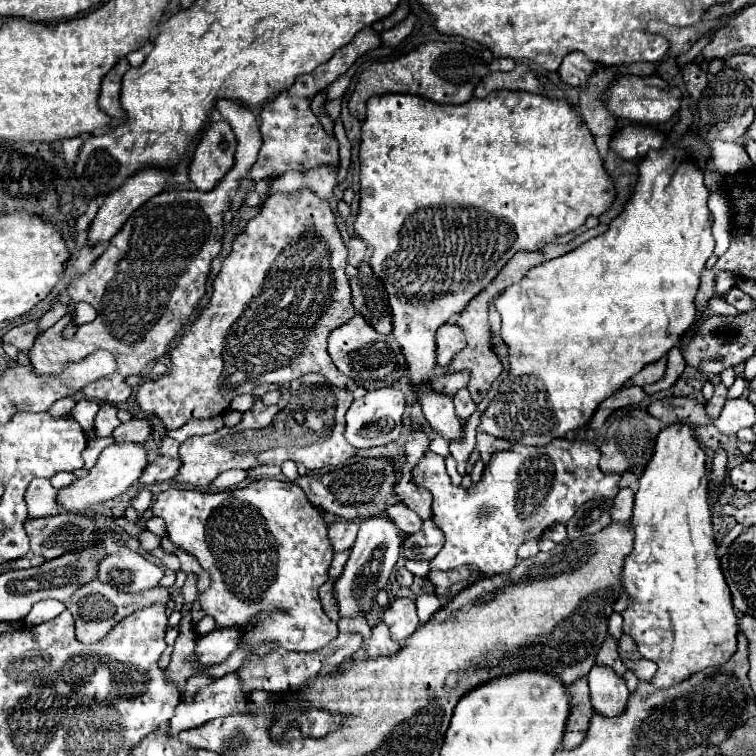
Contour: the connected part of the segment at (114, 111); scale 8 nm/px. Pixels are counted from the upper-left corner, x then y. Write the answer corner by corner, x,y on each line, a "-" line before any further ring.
121,59
105,77
101,83
101,95
99,95
99,109
105,111
113,119
125,119
125,113
119,105
119,91
121,91
121,77
129,69
129,61

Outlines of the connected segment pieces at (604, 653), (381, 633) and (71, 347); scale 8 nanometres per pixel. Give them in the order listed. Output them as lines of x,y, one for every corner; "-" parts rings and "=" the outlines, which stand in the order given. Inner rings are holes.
611,635
603,641
603,645
601,645
599,653
597,653
597,661
599,661
601,665
613,667
617,675
623,675
623,673
627,671
625,663
623,663
621,657
619,657
619,645
617,645
617,639
611,637
=
381,621
375,629
373,629
373,637
371,637
371,641
363,647
365,651
367,651
367,655
369,657
391,657
391,655
395,655
399,649
401,649
401,645
391,637
391,631
387,629
387,625
=
219,99
215,107
223,119
229,121
237,137
233,169
209,193
187,189
163,191
127,219
119,233
109,241
105,253
85,275
77,277
67,287
71,297
69,305
75,307
75,303
85,301
95,307
97,319
79,325
73,339
63,339
63,327
73,321
73,313
65,313
65,317
61,317
51,329
39,335
29,351
35,373
55,377
63,373
69,363
81,361
97,349
107,349
117,361
117,371
89,383
81,393
89,399
121,405
131,395
131,387
125,385
125,377
139,375
147,365
161,359
171,349
183,327
189,325
207,291
211,263
221,253
223,215
231,205
239,181
247,177
261,149
261,133
255,113
239,103
223,99

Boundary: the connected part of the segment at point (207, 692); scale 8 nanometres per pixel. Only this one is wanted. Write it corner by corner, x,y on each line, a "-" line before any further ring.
233,671
211,681
211,685
199,689
189,705
181,699
175,709
175,715
171,717
169,731
171,735
177,735
183,729
199,727
215,717
247,713
249,709
251,701
243,691
237,671

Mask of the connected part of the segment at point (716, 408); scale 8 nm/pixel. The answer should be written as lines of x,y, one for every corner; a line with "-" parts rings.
719,383
719,385
715,385
713,397
707,401
707,413
709,413
711,419
717,419
717,417
719,417
725,401
727,401
727,387

